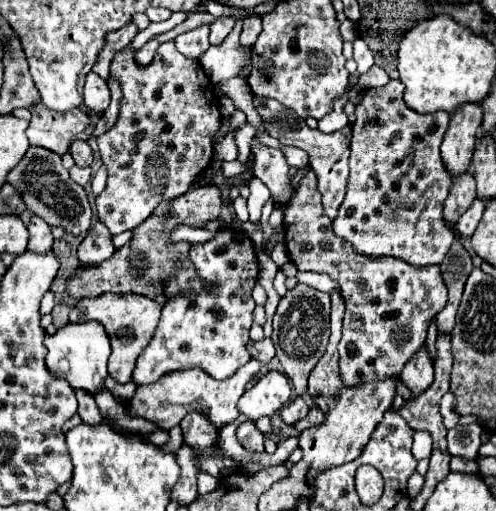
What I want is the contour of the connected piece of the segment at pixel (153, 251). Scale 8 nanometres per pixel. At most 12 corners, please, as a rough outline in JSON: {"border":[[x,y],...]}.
{"border":[[216,186],[160,204],[132,240],[66,282],[76,300],[140,294],[162,306],[206,280],[170,242],[218,220]]}

